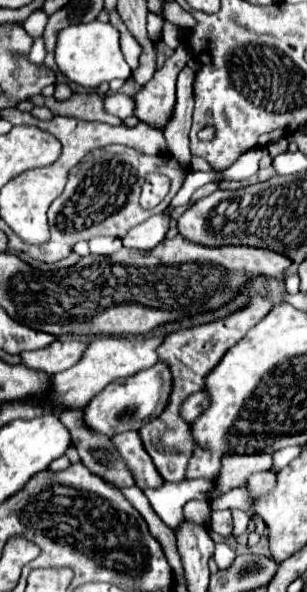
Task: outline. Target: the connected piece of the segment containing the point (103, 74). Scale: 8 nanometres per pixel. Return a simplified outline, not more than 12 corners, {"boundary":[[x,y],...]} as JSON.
{"boundary":[[100,20],[62,30],[56,64],[96,88],[132,74],[120,32]]}

